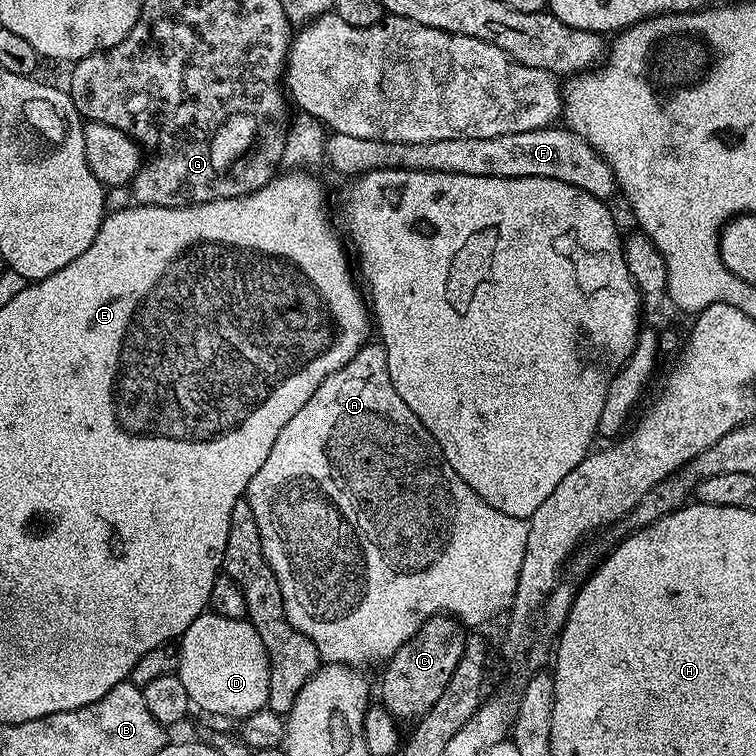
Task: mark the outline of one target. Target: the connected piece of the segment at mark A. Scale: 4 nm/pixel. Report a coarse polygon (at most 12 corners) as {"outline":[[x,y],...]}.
{"outline":[[369,342],[250,478],[286,618],[384,662],[512,607],[528,520]]}

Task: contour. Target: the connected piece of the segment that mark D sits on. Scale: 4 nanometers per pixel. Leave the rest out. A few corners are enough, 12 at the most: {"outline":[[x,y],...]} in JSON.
{"outline":[[208,610],[180,637],[189,703],[245,720],[269,700],[269,656],[245,619]]}

